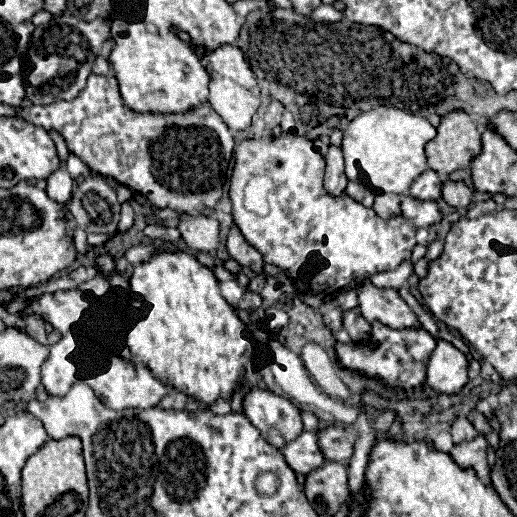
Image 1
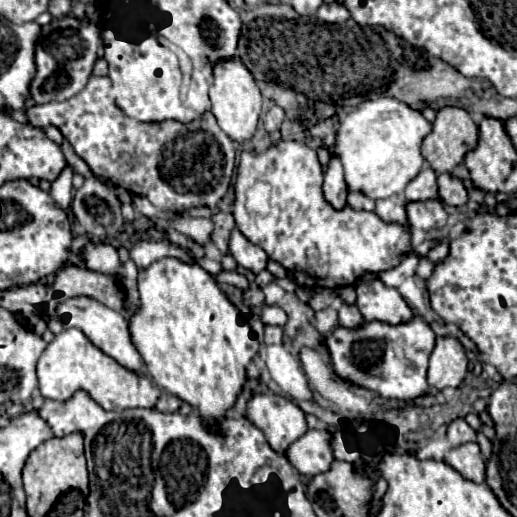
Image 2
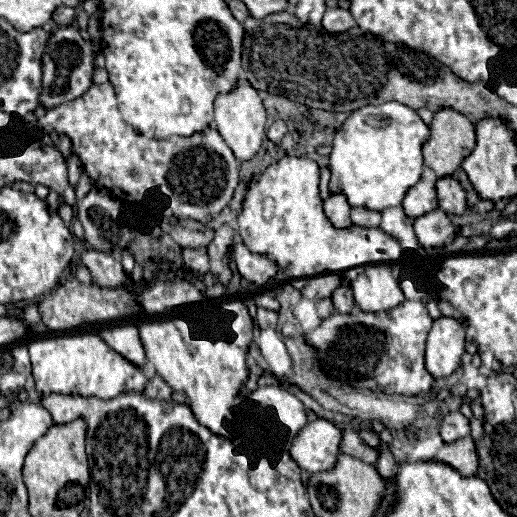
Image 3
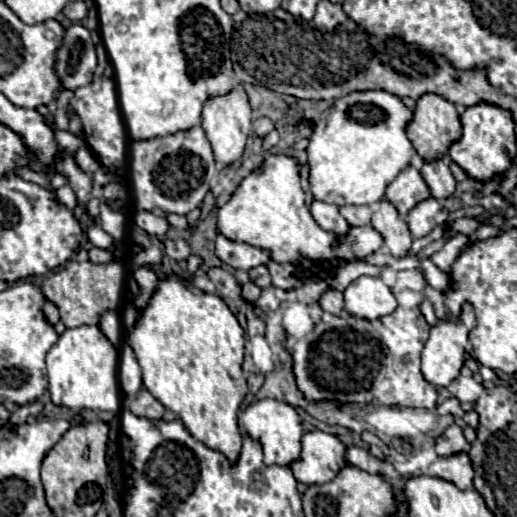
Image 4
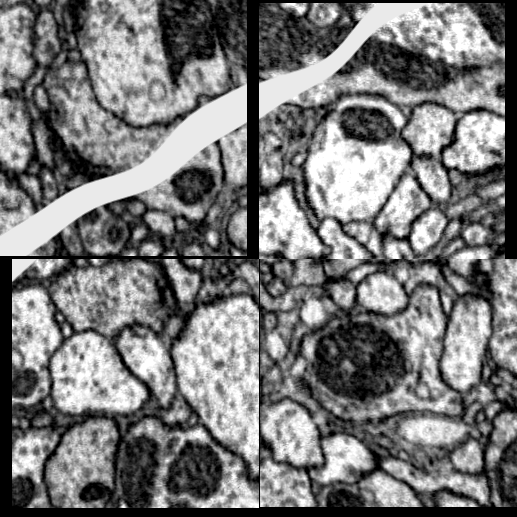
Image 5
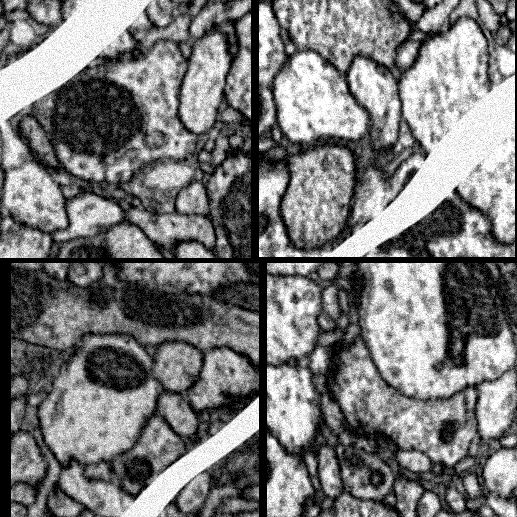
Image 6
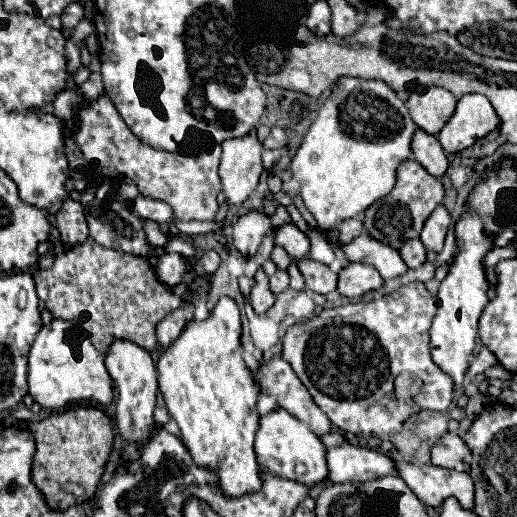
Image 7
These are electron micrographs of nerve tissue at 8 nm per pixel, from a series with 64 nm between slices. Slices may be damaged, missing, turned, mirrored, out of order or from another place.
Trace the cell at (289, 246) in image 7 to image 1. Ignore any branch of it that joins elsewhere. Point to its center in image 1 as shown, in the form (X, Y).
(240, 249)

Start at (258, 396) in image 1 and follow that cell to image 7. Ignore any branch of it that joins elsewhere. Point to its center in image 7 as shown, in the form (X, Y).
(285, 448)

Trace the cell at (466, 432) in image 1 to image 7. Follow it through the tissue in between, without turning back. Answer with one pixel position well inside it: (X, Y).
(450, 452)

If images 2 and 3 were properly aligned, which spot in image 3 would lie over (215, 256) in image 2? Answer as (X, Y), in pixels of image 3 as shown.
(219, 271)

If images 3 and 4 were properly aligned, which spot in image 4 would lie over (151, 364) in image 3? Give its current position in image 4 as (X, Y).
(144, 383)

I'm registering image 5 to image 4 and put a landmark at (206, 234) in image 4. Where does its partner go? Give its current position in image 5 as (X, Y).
(218, 238)

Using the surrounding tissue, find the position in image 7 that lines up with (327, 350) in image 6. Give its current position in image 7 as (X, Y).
(70, 98)

